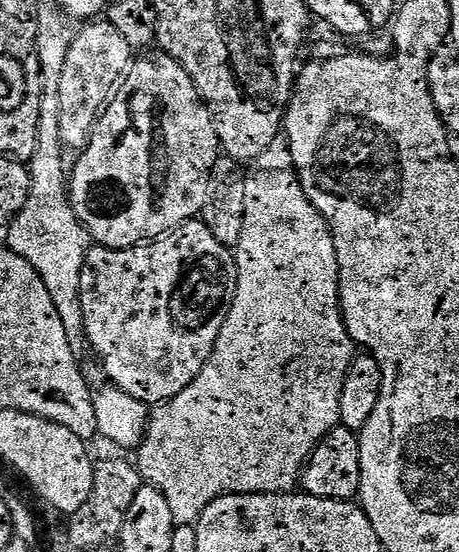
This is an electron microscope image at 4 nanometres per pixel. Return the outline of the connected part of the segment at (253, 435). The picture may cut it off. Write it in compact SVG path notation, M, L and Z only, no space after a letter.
M277 140L263 151L263 155L252 162L245 178L247 187L247 215L243 219L243 235L235 246L237 258L237 294L233 300L231 311L227 315L227 323L223 323L223 331L219 331L219 339L211 351L211 359L195 375L195 379L175 399L165 401L150 412L148 429L145 440L135 453L135 464L142 478L153 485L166 496L174 523L179 525L194 525L207 511L215 499L228 493L292 493L298 488L305 472L305 466L317 444L325 436L338 428L341 416L339 415L339 399L343 395L343 383L347 379L347 371L351 367L355 356L355 342L353 336L347 331L345 320L341 314L341 288L339 287L339 259L335 251L335 239L329 229L329 222L314 207L311 199L307 197L297 171L293 166L293 159L288 144L284 140Z

